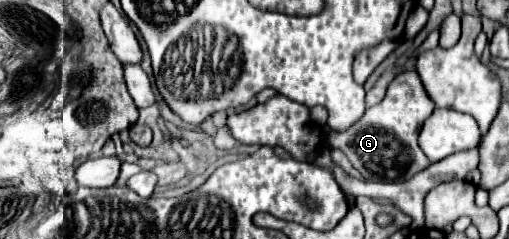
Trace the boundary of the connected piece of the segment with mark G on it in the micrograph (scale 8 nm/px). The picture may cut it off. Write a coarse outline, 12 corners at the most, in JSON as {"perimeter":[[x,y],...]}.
{"perimeter":[[416,70],[326,144],[370,182],[430,166],[418,146],[434,112]]}

